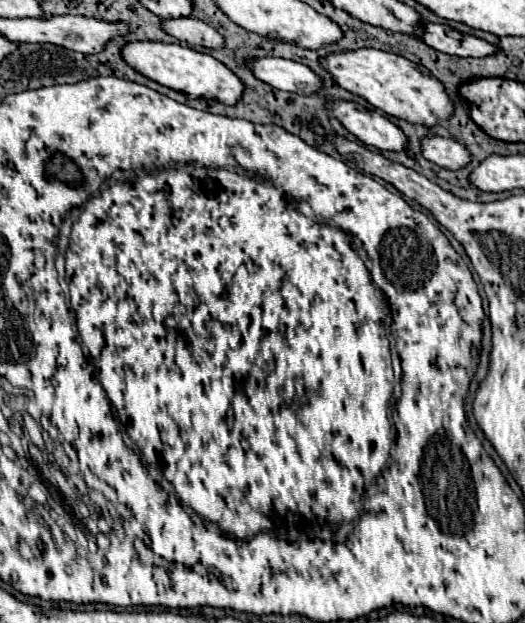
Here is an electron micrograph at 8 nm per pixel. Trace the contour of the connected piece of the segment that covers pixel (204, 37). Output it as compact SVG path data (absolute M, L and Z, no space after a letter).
M194 17L170 19L170 21L164 21L164 27L180 43L188 43L194 47L206 47L206 49L224 47L224 37L214 27L202 23L200 19L194 19Z

